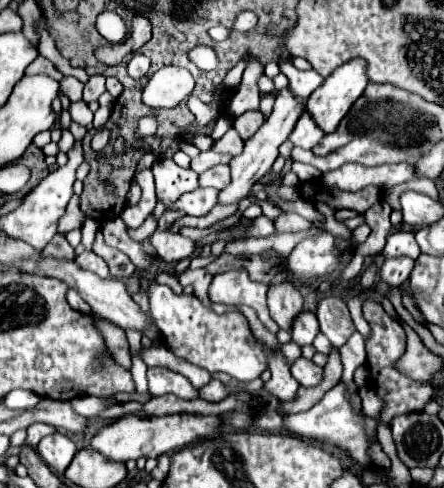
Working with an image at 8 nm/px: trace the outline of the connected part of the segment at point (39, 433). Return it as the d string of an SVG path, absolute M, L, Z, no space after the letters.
M33 423L29 429L27 429L27 445L31 445L33 449L37 447L37 443L45 437L45 435L51 435L55 433L57 429L51 427L51 425L43 425L43 423Z

